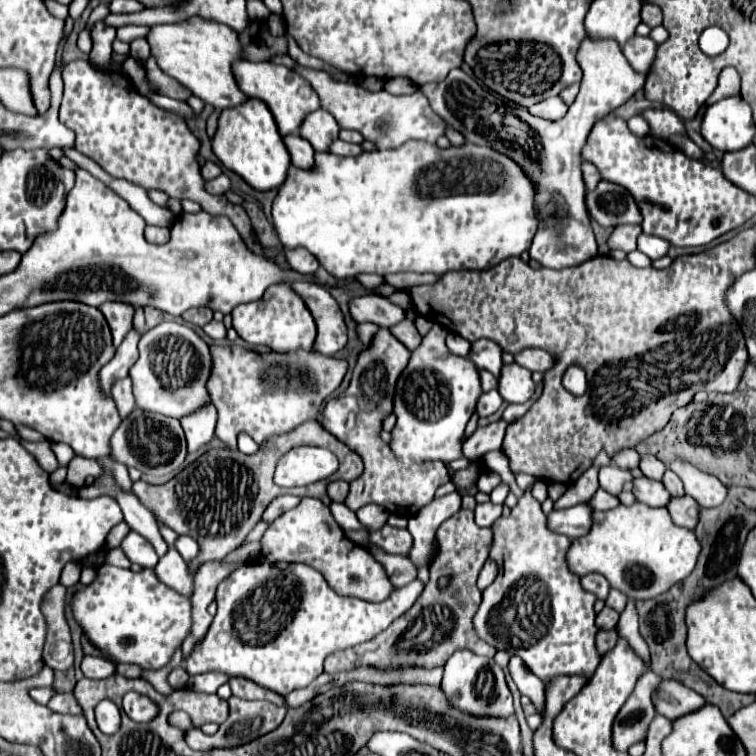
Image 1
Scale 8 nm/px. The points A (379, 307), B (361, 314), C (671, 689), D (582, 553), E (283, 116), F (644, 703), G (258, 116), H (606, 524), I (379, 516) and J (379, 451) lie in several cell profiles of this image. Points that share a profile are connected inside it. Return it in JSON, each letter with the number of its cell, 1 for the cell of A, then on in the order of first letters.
{"A":1,"B":1,"C":2,"D":3,"E":4,"F":5,"G":6,"H":3,"I":7,"J":8}

